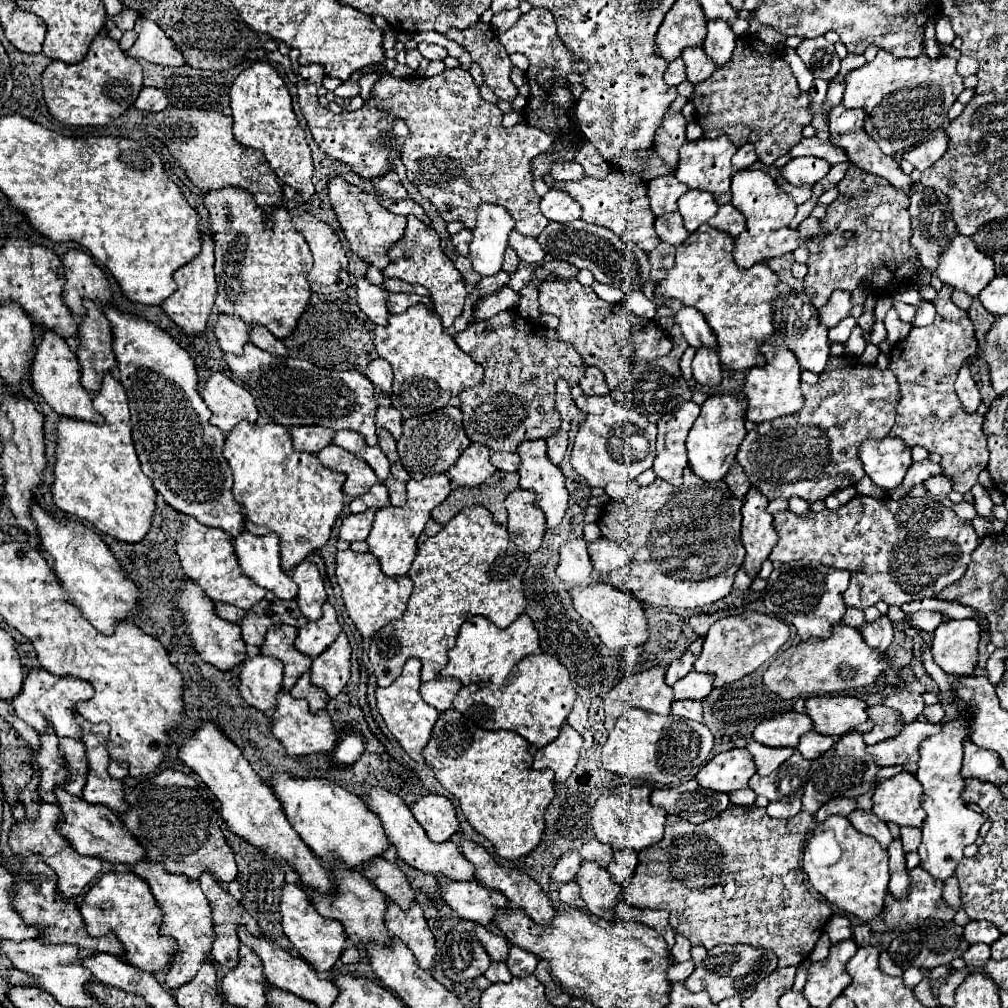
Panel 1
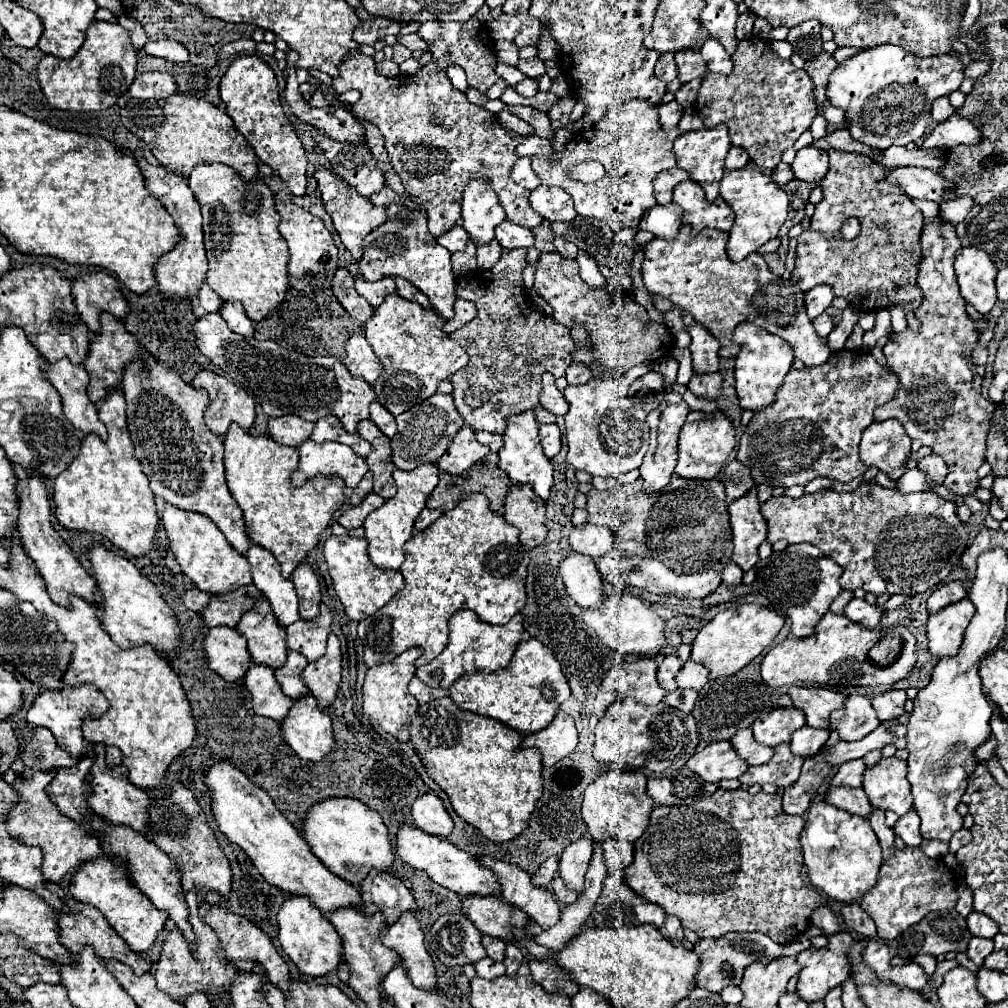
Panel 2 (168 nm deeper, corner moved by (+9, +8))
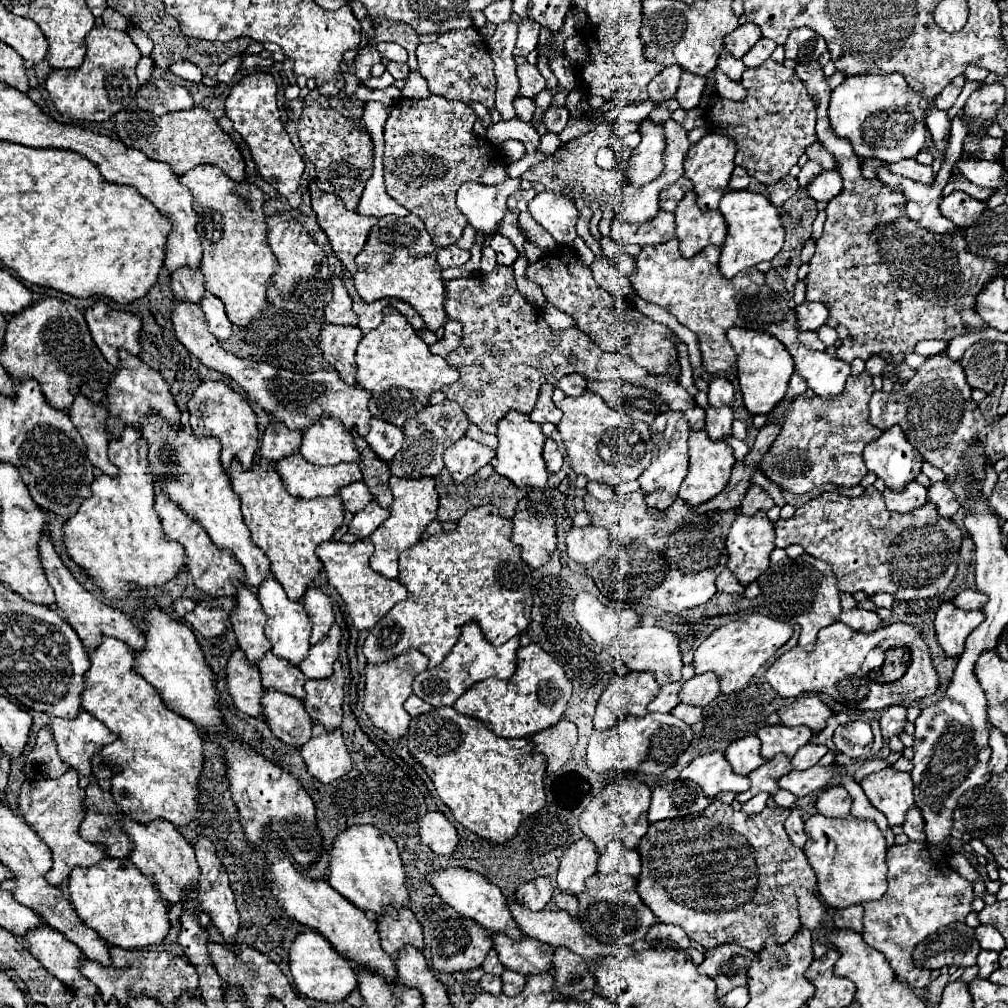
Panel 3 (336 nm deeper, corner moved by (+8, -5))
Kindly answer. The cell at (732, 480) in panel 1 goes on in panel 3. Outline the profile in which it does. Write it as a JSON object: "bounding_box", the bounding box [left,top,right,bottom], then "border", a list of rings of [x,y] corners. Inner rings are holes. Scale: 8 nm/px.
{"bounding_box":[741,486,775,516],"border":[[[753,486],[753,490],[749,490],[749,494],[745,496],[745,502],[741,506],[741,514],[745,516],[753,516],[759,510],[771,510],[775,506],[773,498],[761,488],[761,486]]]}

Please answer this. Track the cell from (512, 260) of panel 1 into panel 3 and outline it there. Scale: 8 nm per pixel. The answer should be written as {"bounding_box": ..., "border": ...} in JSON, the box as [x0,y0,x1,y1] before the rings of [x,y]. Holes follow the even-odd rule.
{"bounding_box":[481,246,497,272],"border":[[[483,246],[483,258],[481,258],[481,272],[491,272],[497,266],[495,252],[491,246]]]}

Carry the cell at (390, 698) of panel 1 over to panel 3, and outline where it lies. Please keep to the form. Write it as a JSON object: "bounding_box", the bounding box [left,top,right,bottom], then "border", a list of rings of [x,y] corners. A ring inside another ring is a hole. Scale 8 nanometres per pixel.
{"bounding_box":[365,650,429,738],"border":[[[405,650],[403,654],[381,662],[381,664],[367,664],[367,686],[365,686],[365,712],[371,718],[371,722],[385,730],[389,736],[393,738],[401,738],[407,734],[407,726],[411,716],[405,712],[403,704],[405,698],[411,696],[411,682],[413,678],[427,670],[429,658],[425,658],[425,654],[417,652],[417,650]]]}

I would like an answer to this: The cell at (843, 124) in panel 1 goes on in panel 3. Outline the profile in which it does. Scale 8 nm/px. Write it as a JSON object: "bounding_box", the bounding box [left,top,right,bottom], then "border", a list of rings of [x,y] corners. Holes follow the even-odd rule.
{"bounding_box":[941,192,985,228],"border":[[[951,192],[941,198],[941,214],[959,228],[969,228],[985,210],[985,202],[971,198],[965,192]]]}

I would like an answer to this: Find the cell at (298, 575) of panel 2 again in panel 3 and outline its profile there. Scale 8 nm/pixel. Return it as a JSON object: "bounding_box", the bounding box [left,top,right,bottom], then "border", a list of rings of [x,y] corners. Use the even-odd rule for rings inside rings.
{"bounding_box":[303,588,335,644],"border":[[[309,588],[303,596],[303,606],[309,614],[309,620],[313,624],[313,634],[311,634],[311,644],[317,644],[331,628],[331,624],[335,622],[335,614],[333,614],[333,606],[329,596],[323,594],[323,590],[319,588]]]}

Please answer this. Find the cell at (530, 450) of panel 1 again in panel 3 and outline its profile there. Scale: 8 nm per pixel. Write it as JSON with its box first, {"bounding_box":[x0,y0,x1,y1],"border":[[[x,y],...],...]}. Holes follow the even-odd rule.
{"bounding_box":[491,410,549,488],"border":[[[509,410],[501,420],[499,420],[499,446],[497,446],[497,456],[491,460],[491,466],[495,468],[497,474],[509,478],[515,486],[523,488],[523,486],[531,486],[531,488],[543,488],[549,472],[545,468],[543,462],[543,442],[545,436],[541,432],[541,426],[531,422],[527,414],[517,412],[517,410]]]}

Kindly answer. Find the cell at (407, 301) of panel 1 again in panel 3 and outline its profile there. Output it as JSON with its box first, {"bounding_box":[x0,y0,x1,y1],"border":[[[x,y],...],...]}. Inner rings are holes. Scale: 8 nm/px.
{"bounding_box":[353,300,391,332],"border":[[[377,300],[373,304],[367,304],[367,302],[353,304],[353,310],[359,316],[359,322],[355,326],[361,328],[363,332],[373,330],[375,326],[381,324],[381,320],[383,320],[383,308],[389,306],[389,304],[391,304],[389,300]]]}

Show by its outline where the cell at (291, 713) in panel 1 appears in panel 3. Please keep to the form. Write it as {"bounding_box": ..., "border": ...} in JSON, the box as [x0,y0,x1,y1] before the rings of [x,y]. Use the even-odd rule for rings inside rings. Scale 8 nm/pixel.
{"bounding_box":[301,722,353,784],"border":[[[313,722],[313,736],[301,748],[301,756],[307,764],[307,770],[323,784],[345,776],[353,766],[353,758],[347,752],[341,730],[327,732],[317,722]]]}

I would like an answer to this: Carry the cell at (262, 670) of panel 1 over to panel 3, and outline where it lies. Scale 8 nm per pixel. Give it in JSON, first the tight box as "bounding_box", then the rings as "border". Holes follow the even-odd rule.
{"bounding_box":[263,690,311,748],"border":[[[267,690],[263,696],[265,720],[273,734],[295,748],[301,748],[311,738],[311,716],[301,700],[285,696],[277,690]]]}

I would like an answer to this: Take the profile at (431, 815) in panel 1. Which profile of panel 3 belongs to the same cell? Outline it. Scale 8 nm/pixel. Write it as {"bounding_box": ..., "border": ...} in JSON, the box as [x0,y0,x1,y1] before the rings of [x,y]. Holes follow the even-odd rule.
{"bounding_box":[419,812,459,854],"border":[[[427,812],[419,826],[419,836],[435,854],[451,854],[457,848],[459,836],[455,826],[441,812]]]}

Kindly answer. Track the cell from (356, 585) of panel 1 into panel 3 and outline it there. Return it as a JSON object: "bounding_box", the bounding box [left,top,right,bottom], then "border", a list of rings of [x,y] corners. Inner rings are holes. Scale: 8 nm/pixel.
{"bounding_box":[317,538,407,630],"border":[[[361,538],[361,540],[353,542],[353,544],[329,540],[329,542],[321,544],[321,546],[317,546],[317,556],[321,558],[323,568],[325,568],[327,576],[329,576],[329,584],[335,586],[335,590],[345,600],[357,630],[371,630],[397,602],[407,598],[407,590],[405,590],[405,586],[401,582],[389,580],[389,578],[377,574],[369,566],[371,554],[373,554],[373,544],[371,544],[369,538]]]}

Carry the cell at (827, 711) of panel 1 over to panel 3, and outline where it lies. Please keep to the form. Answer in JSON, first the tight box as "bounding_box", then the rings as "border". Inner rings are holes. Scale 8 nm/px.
{"bounding_box":[777,696,833,734],"border":[[[803,696],[779,708],[777,716],[785,726],[809,726],[813,734],[819,734],[825,728],[827,718],[833,716],[833,712],[827,704],[819,700],[819,696]]]}

